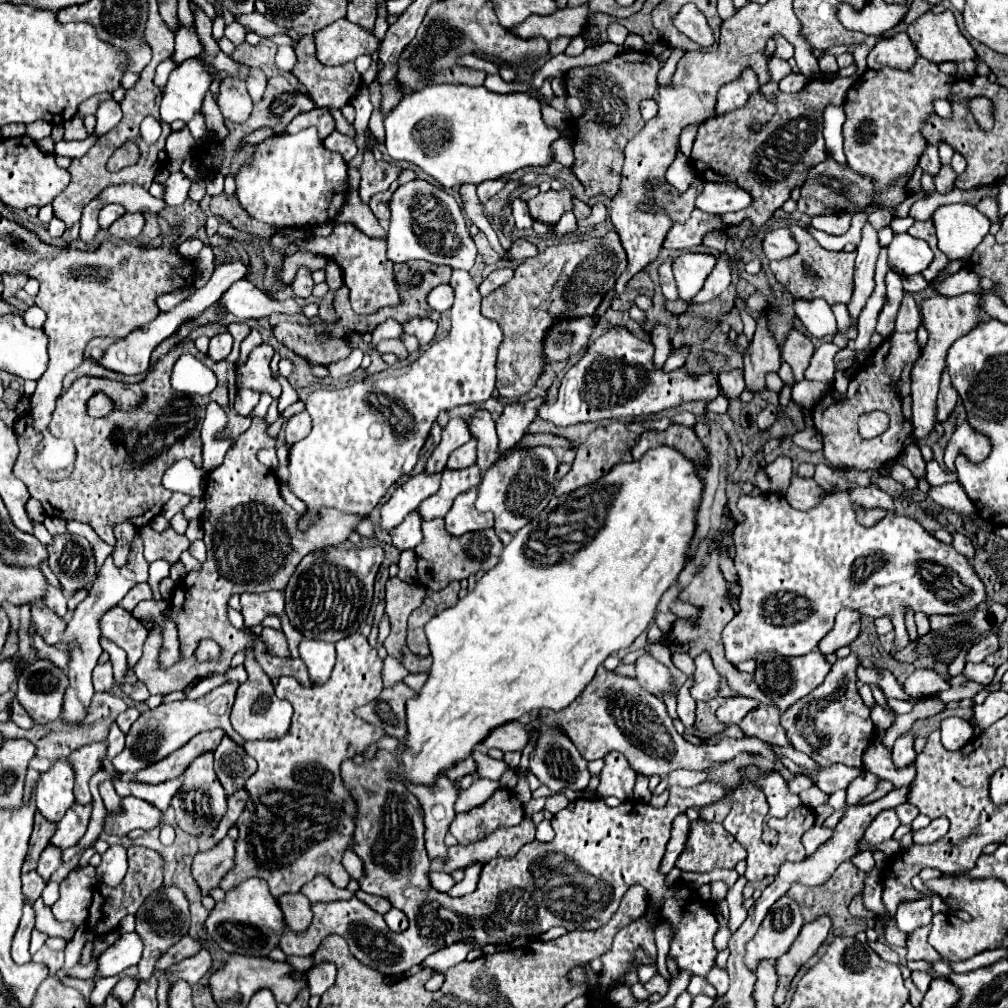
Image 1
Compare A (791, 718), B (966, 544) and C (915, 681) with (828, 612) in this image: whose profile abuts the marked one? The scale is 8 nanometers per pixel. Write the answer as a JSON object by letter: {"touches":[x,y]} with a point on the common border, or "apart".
{"A":"apart","B":{"touches":[961,552]},"C":"apart"}

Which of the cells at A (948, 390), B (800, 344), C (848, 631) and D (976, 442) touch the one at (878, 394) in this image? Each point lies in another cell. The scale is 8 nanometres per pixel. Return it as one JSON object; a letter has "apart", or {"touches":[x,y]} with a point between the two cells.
{"A":"apart","B":"apart","C":"apart","D":"apart"}

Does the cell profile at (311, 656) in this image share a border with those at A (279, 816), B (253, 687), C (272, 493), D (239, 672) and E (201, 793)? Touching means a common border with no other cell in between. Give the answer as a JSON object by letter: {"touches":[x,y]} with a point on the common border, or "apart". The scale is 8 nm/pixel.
{"A":{"touches":[333,666]},"B":"apart","C":{"touches":[307,670]},"D":"apart","E":"apart"}

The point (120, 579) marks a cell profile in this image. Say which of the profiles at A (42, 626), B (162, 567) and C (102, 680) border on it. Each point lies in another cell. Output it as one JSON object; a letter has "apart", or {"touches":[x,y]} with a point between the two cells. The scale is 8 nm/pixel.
{"A":{"touches":[64,629]},"B":{"touches":[148,572]},"C":{"touches":[91,678]}}

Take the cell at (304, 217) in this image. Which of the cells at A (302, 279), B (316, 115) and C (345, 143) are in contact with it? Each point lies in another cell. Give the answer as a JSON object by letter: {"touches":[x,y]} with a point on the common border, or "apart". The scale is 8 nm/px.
{"A":"apart","B":{"touches":[304,129]},"C":{"touches":[335,151]}}

